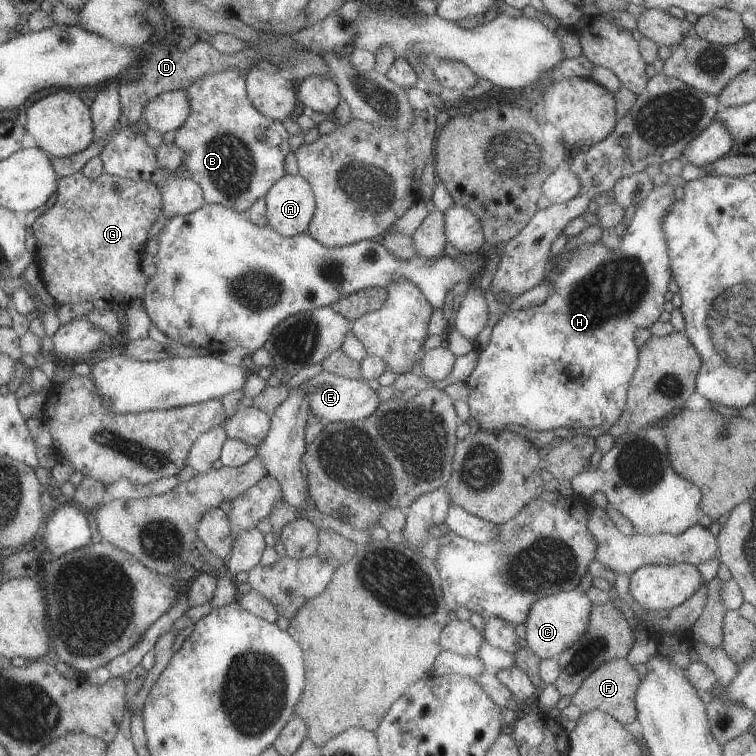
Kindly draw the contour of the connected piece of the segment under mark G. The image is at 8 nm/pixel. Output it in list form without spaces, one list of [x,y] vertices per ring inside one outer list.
[[[81,171],[58,177],[56,189],[53,205],[36,217],[29,228],[29,238],[35,245],[34,264],[47,294],[57,305],[91,303],[101,298],[110,305],[124,308],[132,300],[141,300],[148,281],[148,277],[141,273],[141,255],[151,224],[162,214],[159,189],[149,181],[132,181],[105,172],[89,180]]]

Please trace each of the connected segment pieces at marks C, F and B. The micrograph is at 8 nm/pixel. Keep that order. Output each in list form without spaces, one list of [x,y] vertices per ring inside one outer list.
[[[579,588],[561,591],[536,600],[529,609],[525,626],[525,640],[528,649],[540,659],[553,659],[578,638],[585,634],[588,627],[592,602]]]
[[[626,658],[610,660],[589,673],[577,692],[572,694],[570,702],[580,710],[581,714],[599,709],[612,716],[623,726],[632,728],[636,724],[635,693],[640,682],[640,674],[637,673],[633,665],[627,662]]]
[[[225,71],[214,75],[205,75],[192,82],[186,89],[190,106],[187,118],[174,130],[173,144],[182,150],[182,163],[185,174],[193,179],[202,190],[205,203],[221,205],[225,208],[244,213],[257,199],[263,199],[265,193],[283,175],[283,160],[289,152],[285,131],[281,121],[270,119],[253,108],[247,98],[244,74]]]

